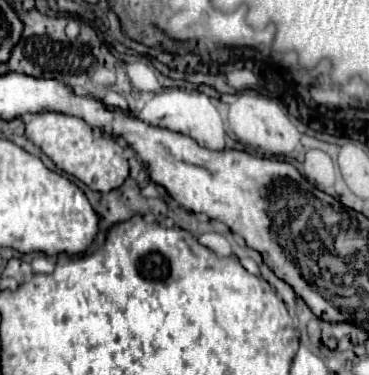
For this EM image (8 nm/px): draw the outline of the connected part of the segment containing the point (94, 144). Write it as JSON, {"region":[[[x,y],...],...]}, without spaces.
{"region":[[[41,111],[27,121],[27,137],[43,149],[43,153],[65,173],[77,177],[87,187],[107,193],[123,185],[129,177],[129,161],[123,157],[127,145],[101,129],[93,129],[81,117]]]}

